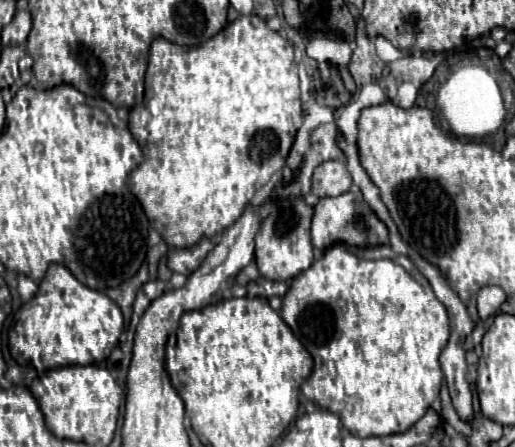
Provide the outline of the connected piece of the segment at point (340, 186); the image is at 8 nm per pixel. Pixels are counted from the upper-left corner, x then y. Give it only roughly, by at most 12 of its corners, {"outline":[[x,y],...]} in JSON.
{"outline":[[341,160],[321,162],[313,172],[319,198],[349,192],[351,174]]}

